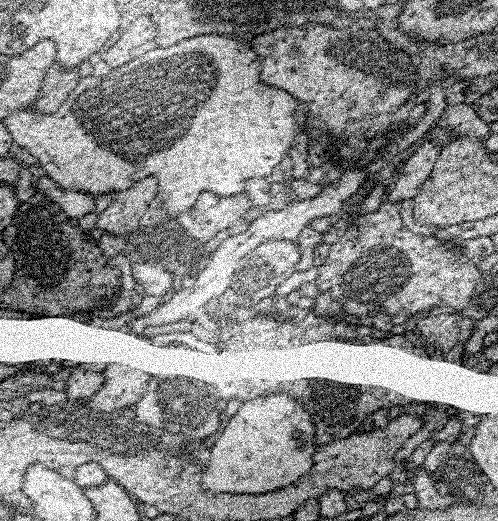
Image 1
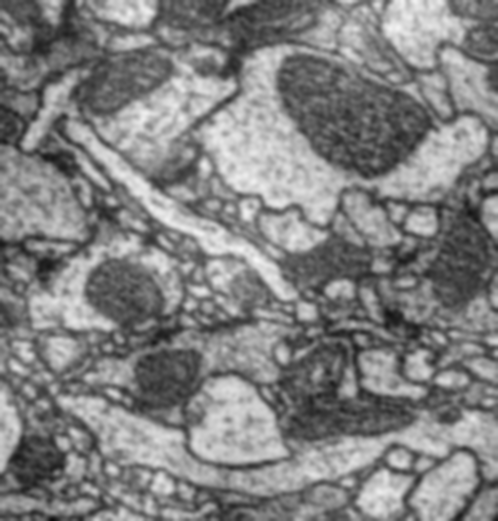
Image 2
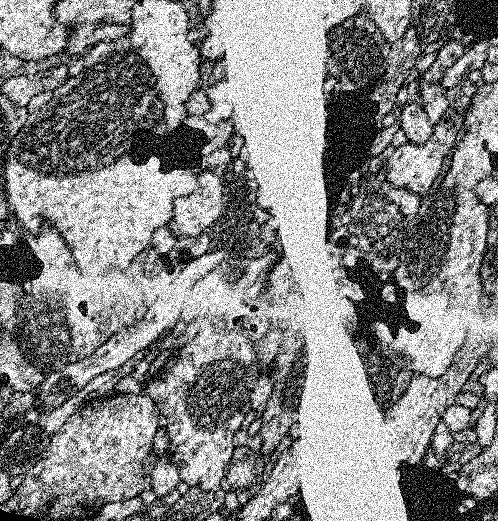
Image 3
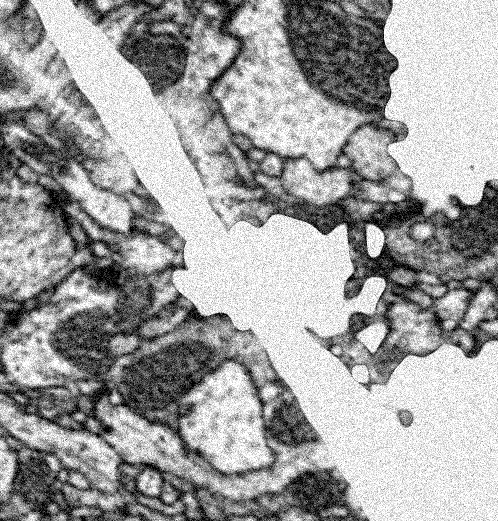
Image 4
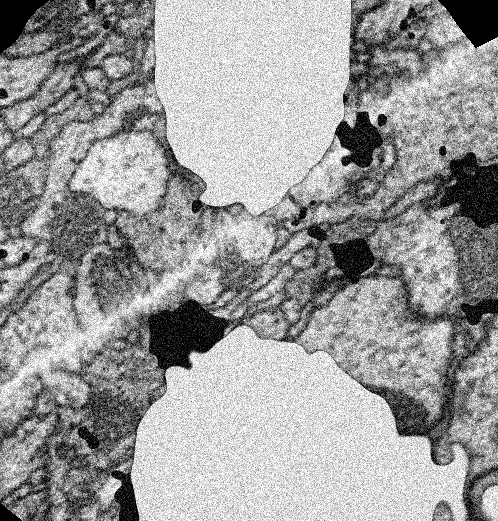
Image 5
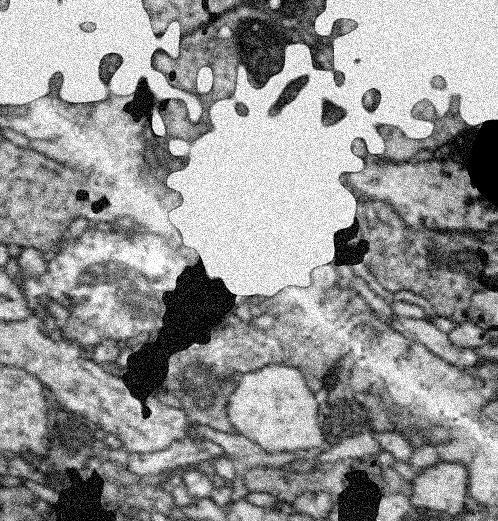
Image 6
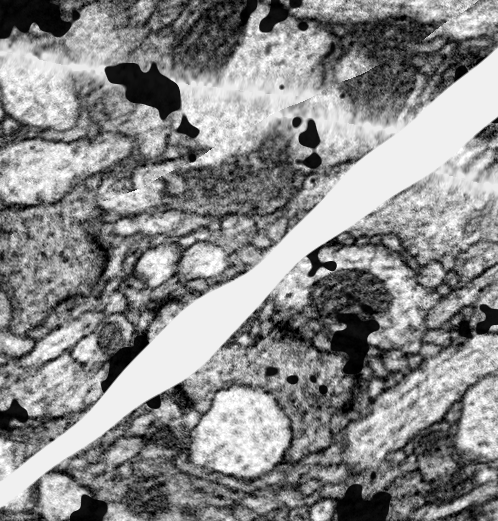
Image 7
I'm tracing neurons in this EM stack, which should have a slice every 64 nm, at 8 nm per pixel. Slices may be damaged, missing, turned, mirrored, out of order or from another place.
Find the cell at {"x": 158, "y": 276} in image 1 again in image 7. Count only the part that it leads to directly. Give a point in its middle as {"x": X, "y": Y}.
{"x": 158, "y": 264}

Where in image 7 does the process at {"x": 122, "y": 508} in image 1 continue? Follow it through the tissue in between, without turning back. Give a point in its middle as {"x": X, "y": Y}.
{"x": 58, "y": 497}

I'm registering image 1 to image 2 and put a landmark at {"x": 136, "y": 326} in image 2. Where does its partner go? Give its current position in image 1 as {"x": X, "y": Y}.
{"x": 364, "y": 308}

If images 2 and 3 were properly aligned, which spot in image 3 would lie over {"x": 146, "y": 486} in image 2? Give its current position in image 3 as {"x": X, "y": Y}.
{"x": 454, "y": 435}

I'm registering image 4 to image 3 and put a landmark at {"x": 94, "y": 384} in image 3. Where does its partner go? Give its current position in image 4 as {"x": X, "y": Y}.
{"x": 73, "y": 199}

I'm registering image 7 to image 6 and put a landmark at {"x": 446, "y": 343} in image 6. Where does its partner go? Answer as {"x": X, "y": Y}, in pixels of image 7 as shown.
{"x": 35, "y": 352}

